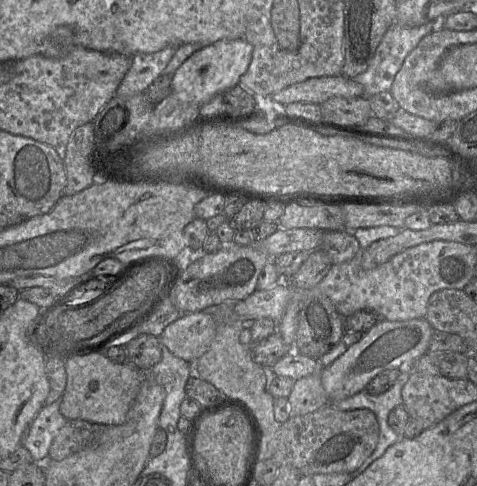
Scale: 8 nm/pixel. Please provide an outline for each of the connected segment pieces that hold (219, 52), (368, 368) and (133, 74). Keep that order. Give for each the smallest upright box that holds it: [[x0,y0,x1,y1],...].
[[171,37,253,105],[320,318,435,403],[116,46,179,97]]

